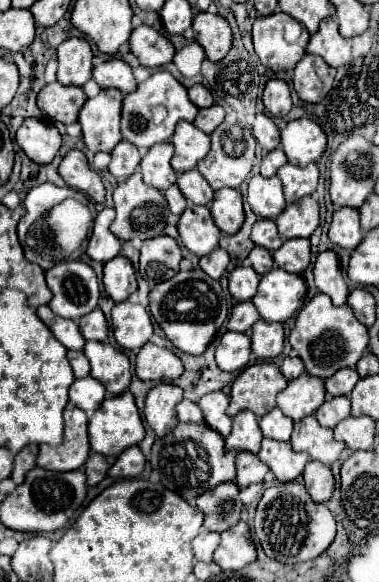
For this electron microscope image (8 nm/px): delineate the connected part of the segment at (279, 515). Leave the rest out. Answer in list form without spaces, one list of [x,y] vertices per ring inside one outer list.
[[[287,482],[271,486],[263,492],[255,514],[255,534],[263,552],[283,564],[299,564],[323,554],[335,540],[335,518],[325,504],[315,504],[305,486],[299,482]]]

